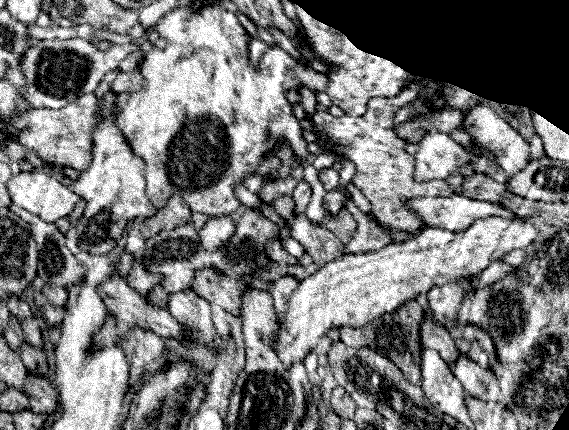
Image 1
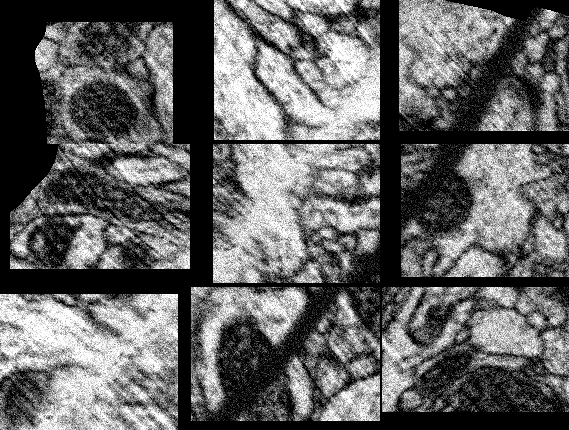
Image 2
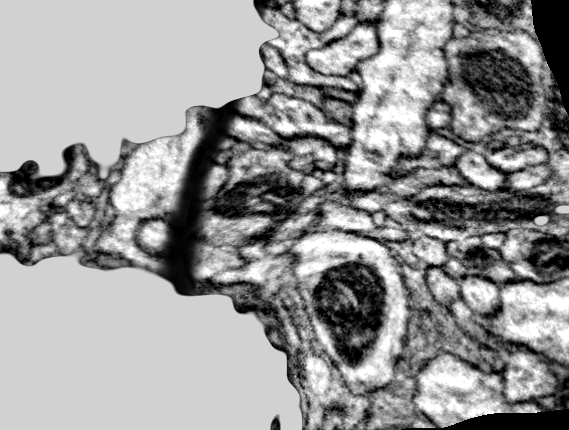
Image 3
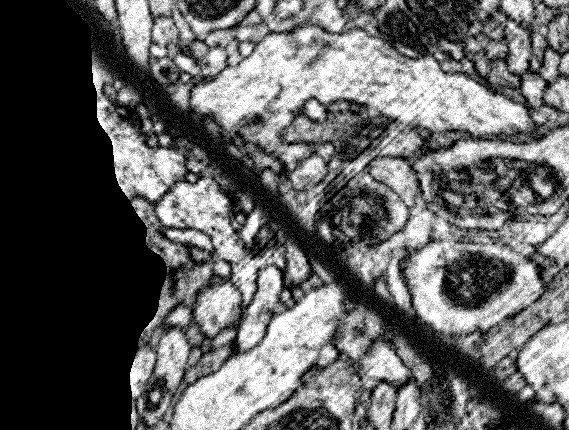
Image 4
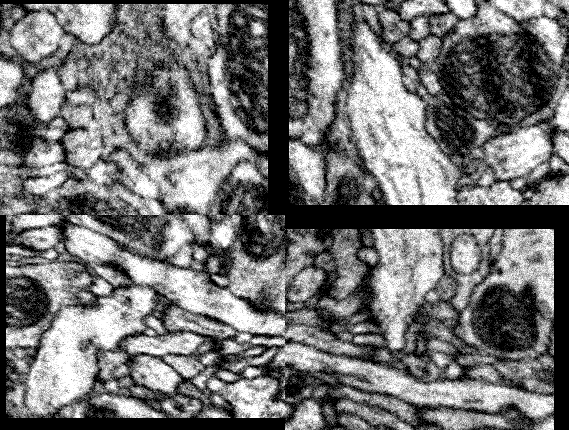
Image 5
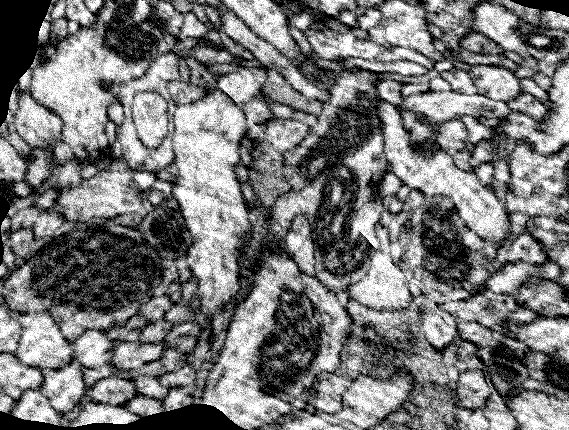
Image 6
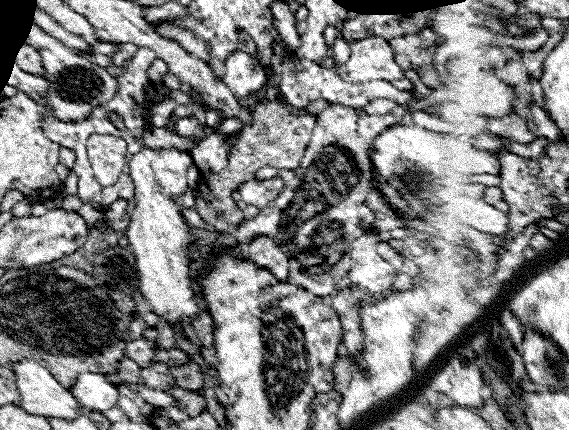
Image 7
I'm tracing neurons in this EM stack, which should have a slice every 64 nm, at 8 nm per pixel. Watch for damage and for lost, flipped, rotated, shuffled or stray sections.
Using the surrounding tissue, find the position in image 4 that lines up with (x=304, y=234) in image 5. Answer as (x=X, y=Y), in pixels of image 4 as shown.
(x=356, y=165)

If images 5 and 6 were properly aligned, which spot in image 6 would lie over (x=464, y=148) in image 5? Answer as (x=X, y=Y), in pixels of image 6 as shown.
(x=161, y=213)

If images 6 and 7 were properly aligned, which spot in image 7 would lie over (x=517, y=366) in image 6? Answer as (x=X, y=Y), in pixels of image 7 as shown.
(x=508, y=348)

